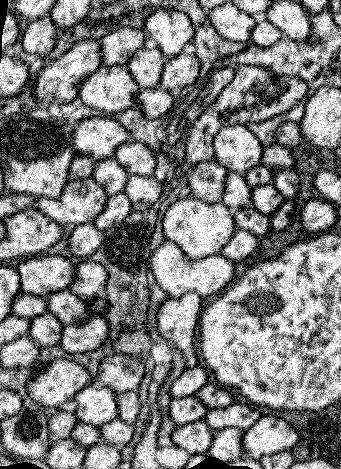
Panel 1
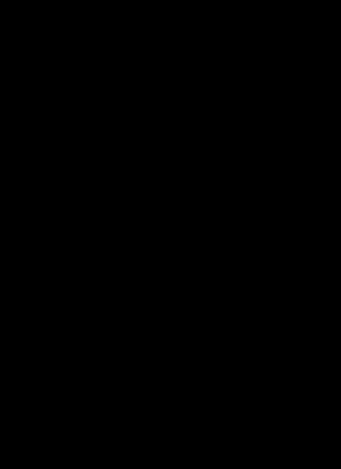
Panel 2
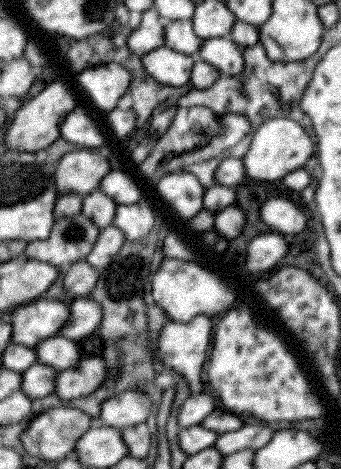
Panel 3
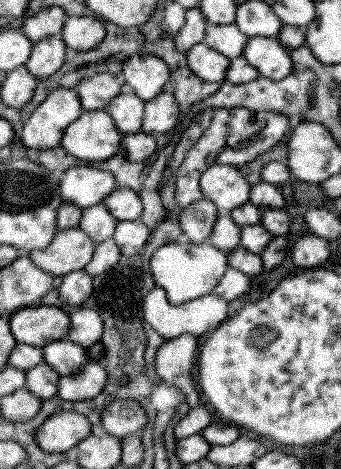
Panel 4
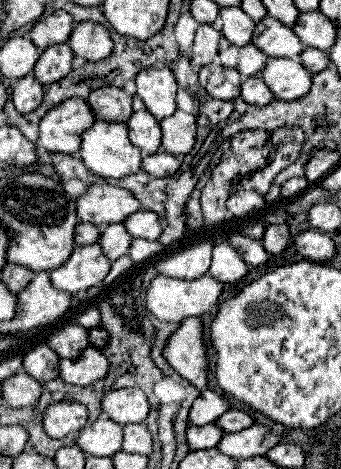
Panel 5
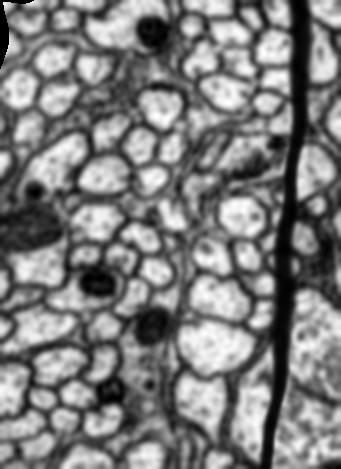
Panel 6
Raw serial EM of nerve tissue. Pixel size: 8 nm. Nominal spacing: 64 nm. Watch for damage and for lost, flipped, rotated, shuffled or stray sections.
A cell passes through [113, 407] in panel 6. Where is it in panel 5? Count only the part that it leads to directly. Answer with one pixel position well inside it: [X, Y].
[92, 367]

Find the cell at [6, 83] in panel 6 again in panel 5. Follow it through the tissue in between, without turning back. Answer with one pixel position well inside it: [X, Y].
[19, 57]

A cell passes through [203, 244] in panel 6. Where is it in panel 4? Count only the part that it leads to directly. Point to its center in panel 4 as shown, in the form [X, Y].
[198, 221]

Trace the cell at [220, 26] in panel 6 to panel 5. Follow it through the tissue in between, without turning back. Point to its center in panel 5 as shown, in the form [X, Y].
[237, 27]

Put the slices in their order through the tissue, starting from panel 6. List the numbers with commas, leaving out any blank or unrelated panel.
6, 3, 1, 4, 5

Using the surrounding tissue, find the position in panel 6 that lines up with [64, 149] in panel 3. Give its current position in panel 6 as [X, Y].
[82, 199]

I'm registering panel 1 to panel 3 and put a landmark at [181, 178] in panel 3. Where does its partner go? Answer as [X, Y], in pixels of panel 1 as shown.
[235, 129]

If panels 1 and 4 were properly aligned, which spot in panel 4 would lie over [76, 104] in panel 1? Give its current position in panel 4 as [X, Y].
[55, 153]

